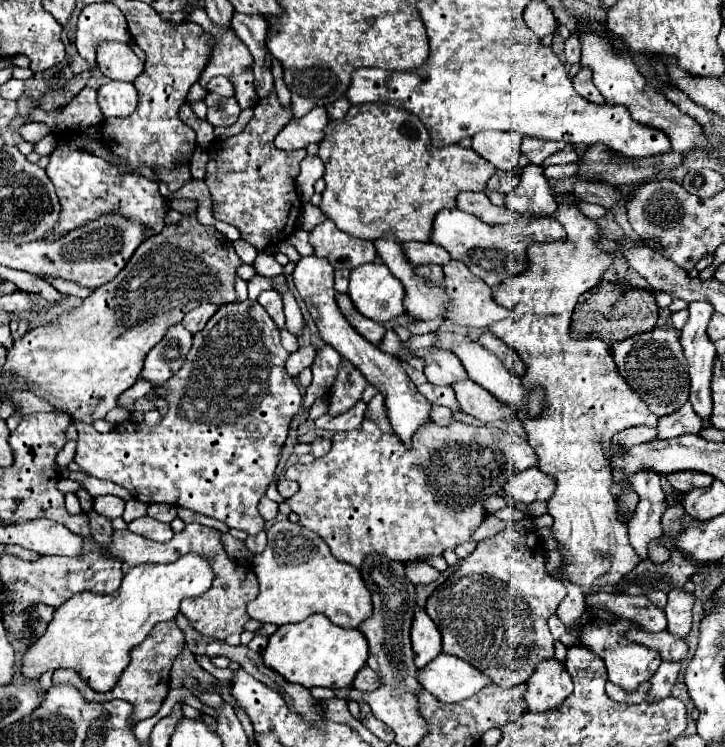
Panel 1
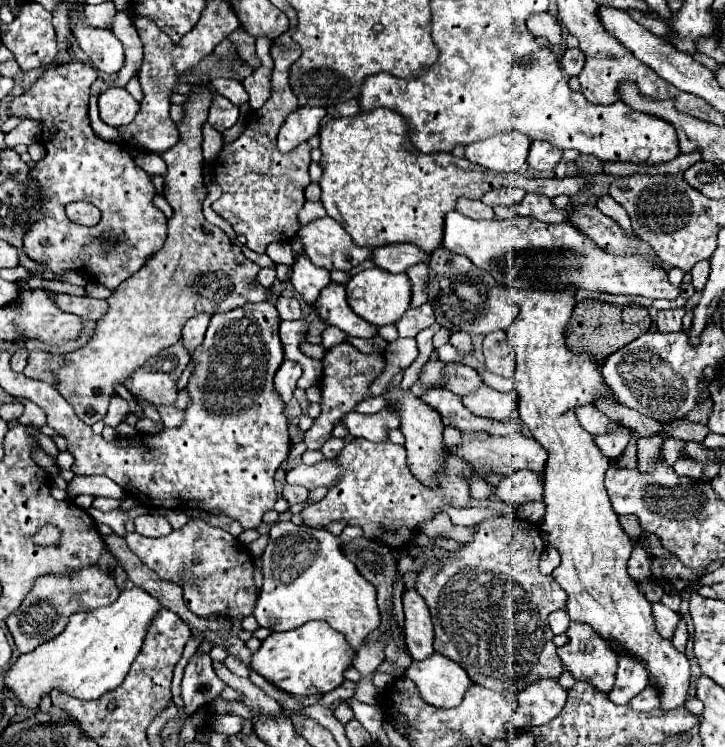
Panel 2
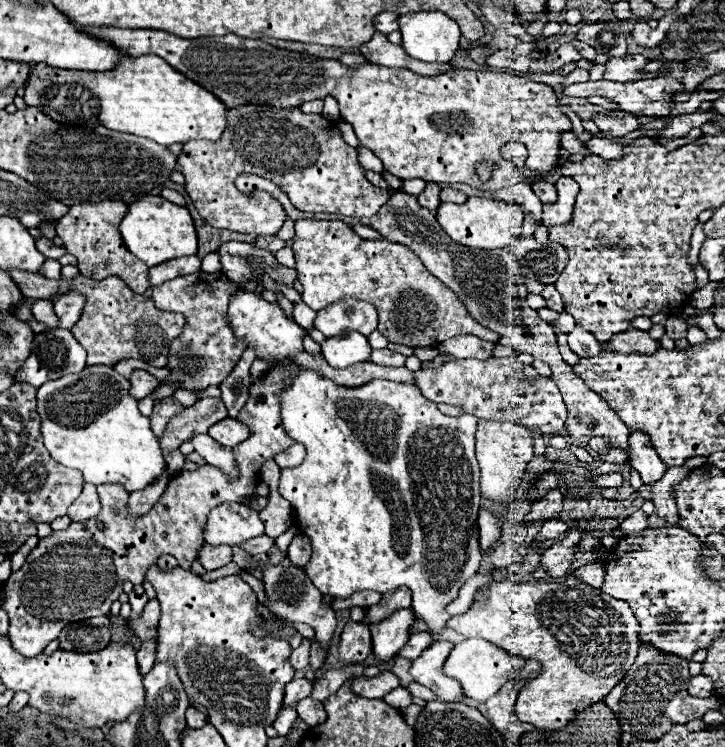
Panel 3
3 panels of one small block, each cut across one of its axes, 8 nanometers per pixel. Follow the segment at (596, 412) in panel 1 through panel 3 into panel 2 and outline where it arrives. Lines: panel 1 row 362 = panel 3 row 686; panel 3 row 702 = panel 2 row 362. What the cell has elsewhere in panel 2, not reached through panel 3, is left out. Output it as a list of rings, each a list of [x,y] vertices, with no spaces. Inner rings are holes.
[[[510,290],[510,300],[520,306],[518,318],[510,326],[510,344],[516,352],[516,374],[514,374],[514,388],[520,394],[520,418],[526,428],[532,432],[536,442],[540,442],[548,452],[546,472],[544,472],[544,502],[546,502],[546,516],[544,524],[540,526],[544,532],[544,542],[556,548],[562,556],[562,564],[552,572],[556,582],[566,590],[568,602],[566,612],[574,622],[588,624],[596,634],[606,640],[610,646],[620,646],[622,652],[638,658],[644,662],[648,670],[650,684],[658,688],[660,708],[664,712],[672,708],[680,708],[686,700],[688,686],[690,686],[690,662],[684,654],[680,654],[670,640],[660,638],[652,610],[644,594],[638,590],[636,582],[628,576],[626,566],[632,554],[632,542],[628,534],[622,530],[618,522],[618,514],[610,506],[610,498],[604,488],[604,472],[610,464],[602,452],[598,452],[594,444],[594,436],[588,434],[576,414],[574,408],[582,404],[592,404],[598,394],[612,396],[610,388],[606,386],[596,362],[588,354],[570,352],[564,346],[564,328],[568,324],[570,312],[574,308],[572,292],[534,292],[534,290]]]

